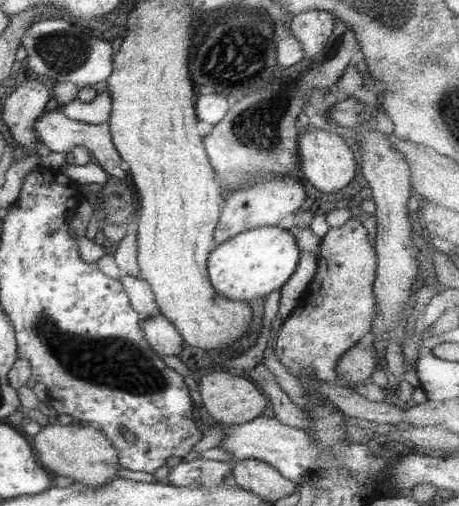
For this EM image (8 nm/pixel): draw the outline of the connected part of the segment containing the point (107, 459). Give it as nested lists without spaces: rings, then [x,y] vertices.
[[[71,423],[69,425],[44,425],[40,431],[29,438],[33,456],[37,463],[52,475],[70,477],[72,481],[86,487],[96,489],[116,479],[116,473],[121,468],[118,461],[118,451],[111,441],[98,429],[85,424]]]

